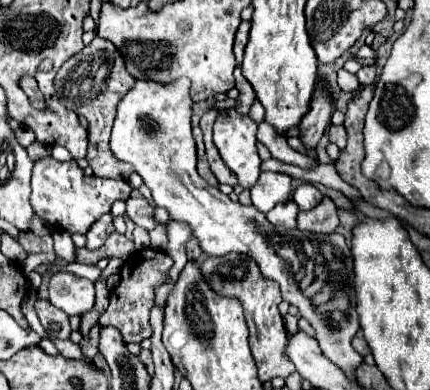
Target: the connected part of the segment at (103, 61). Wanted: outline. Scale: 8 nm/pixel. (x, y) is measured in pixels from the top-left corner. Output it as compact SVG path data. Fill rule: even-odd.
M94 38L92 44L84 46L74 58L70 58L66 64L56 74L56 92L60 94L62 102L66 108L74 110L78 116L84 116L88 120L88 154L86 160L90 168L94 170L94 176L98 178L120 178L128 180L134 168L130 164L120 162L108 146L112 122L116 116L116 106L124 98L124 94L134 86L134 78L128 74L124 60L116 46L110 40L104 38ZM84 62L84 66L82 66ZM80 64L80 66L78 66ZM110 66L110 70L108 70Z

